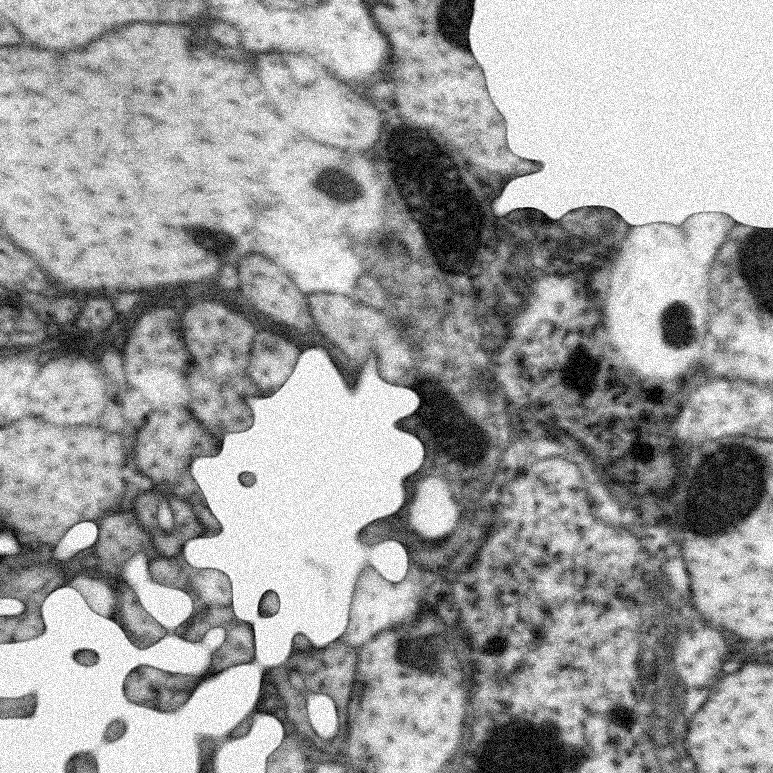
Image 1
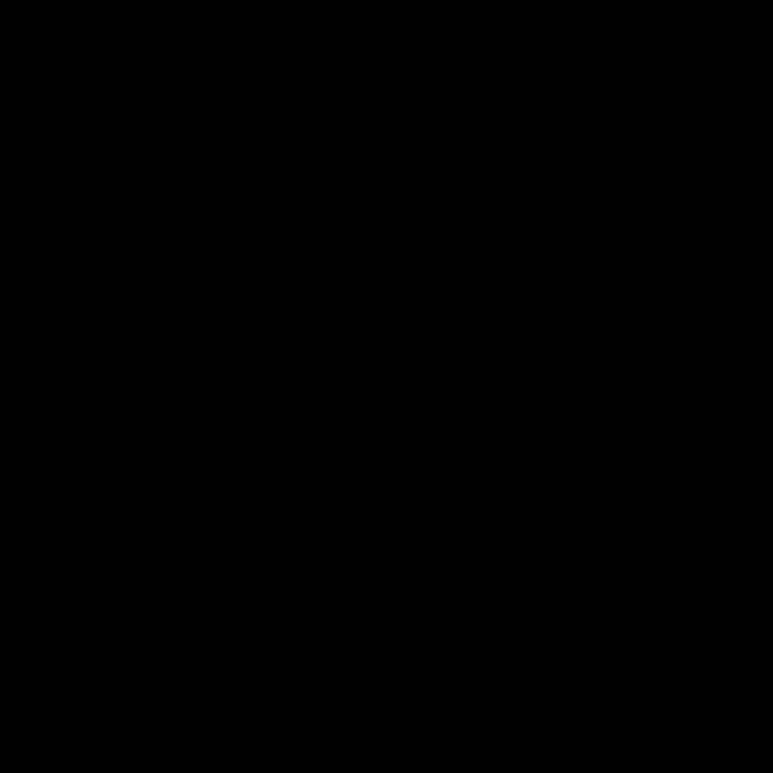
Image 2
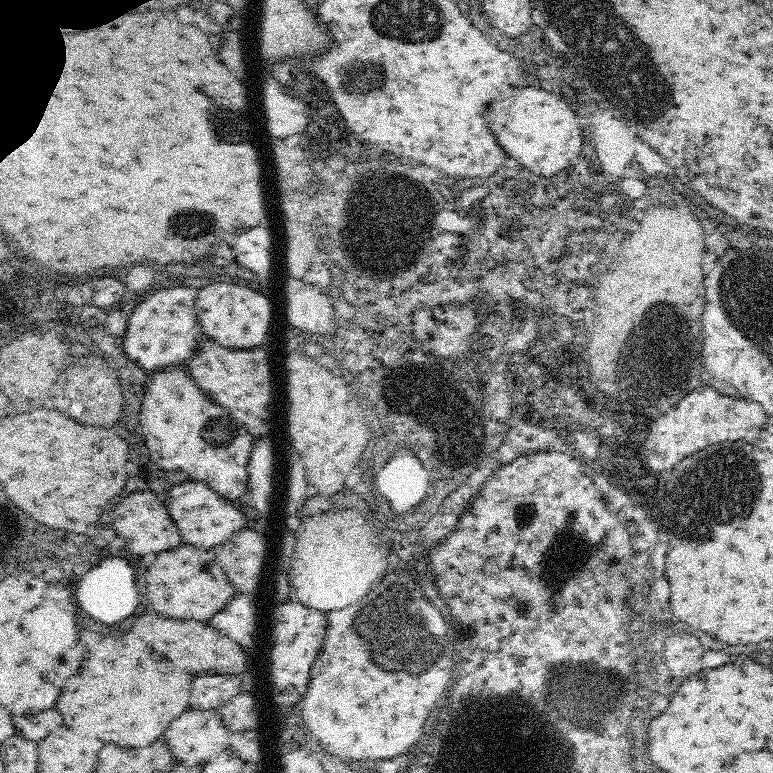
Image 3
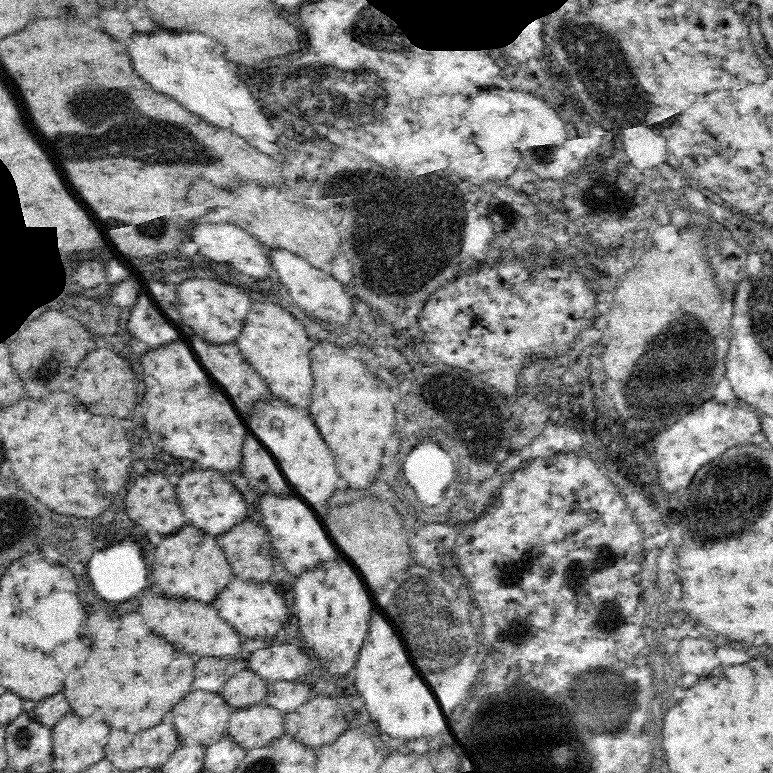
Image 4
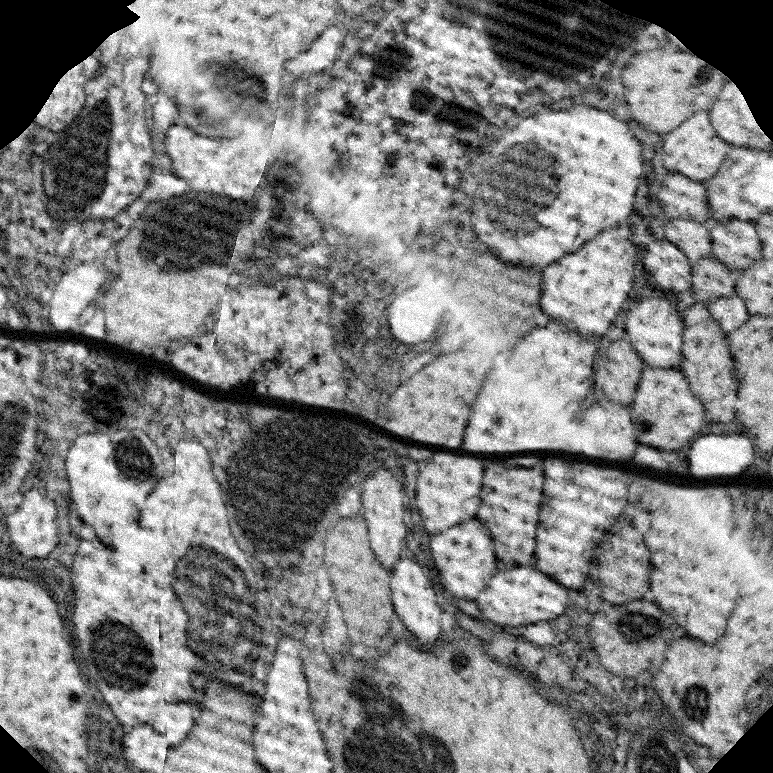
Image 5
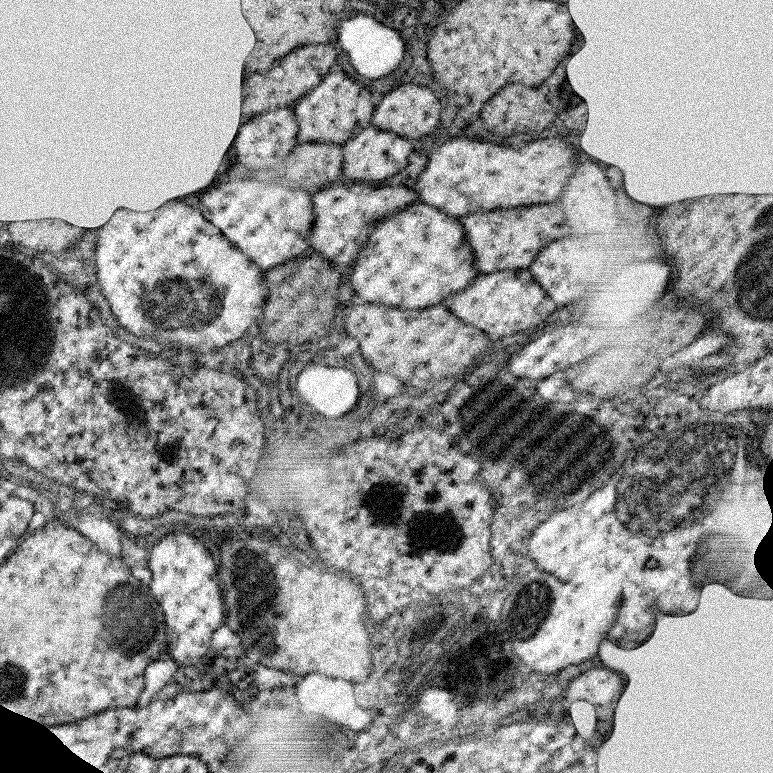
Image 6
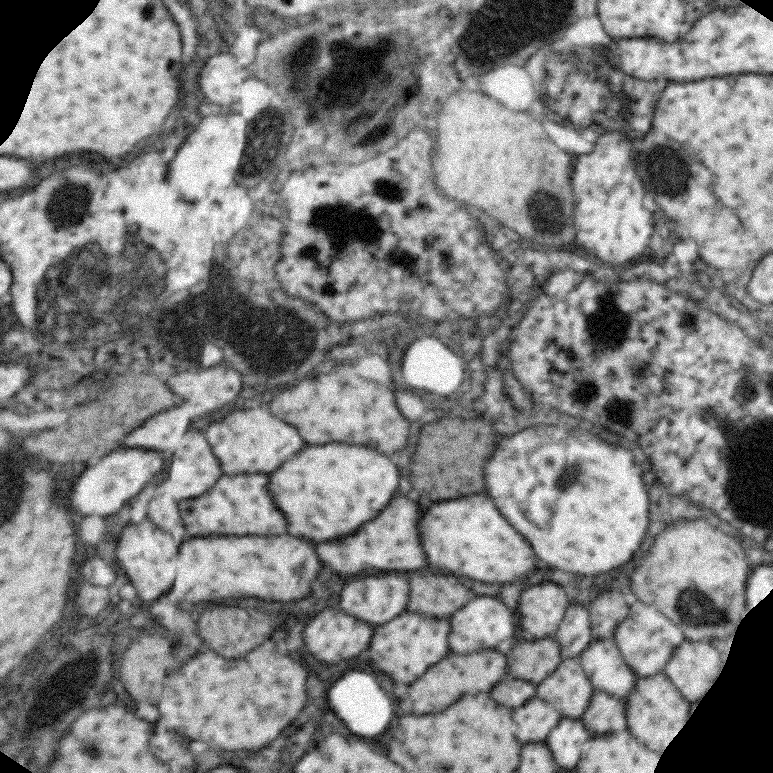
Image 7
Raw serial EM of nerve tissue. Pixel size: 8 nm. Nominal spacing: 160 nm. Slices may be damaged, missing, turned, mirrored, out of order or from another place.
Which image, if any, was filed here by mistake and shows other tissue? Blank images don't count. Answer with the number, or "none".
none

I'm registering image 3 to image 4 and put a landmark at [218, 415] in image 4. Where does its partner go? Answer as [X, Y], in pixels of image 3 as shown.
[214, 425]

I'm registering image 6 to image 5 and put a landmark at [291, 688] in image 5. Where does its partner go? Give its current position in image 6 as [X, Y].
[722, 399]

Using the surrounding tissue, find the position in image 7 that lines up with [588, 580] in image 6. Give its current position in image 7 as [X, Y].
[203, 190]

